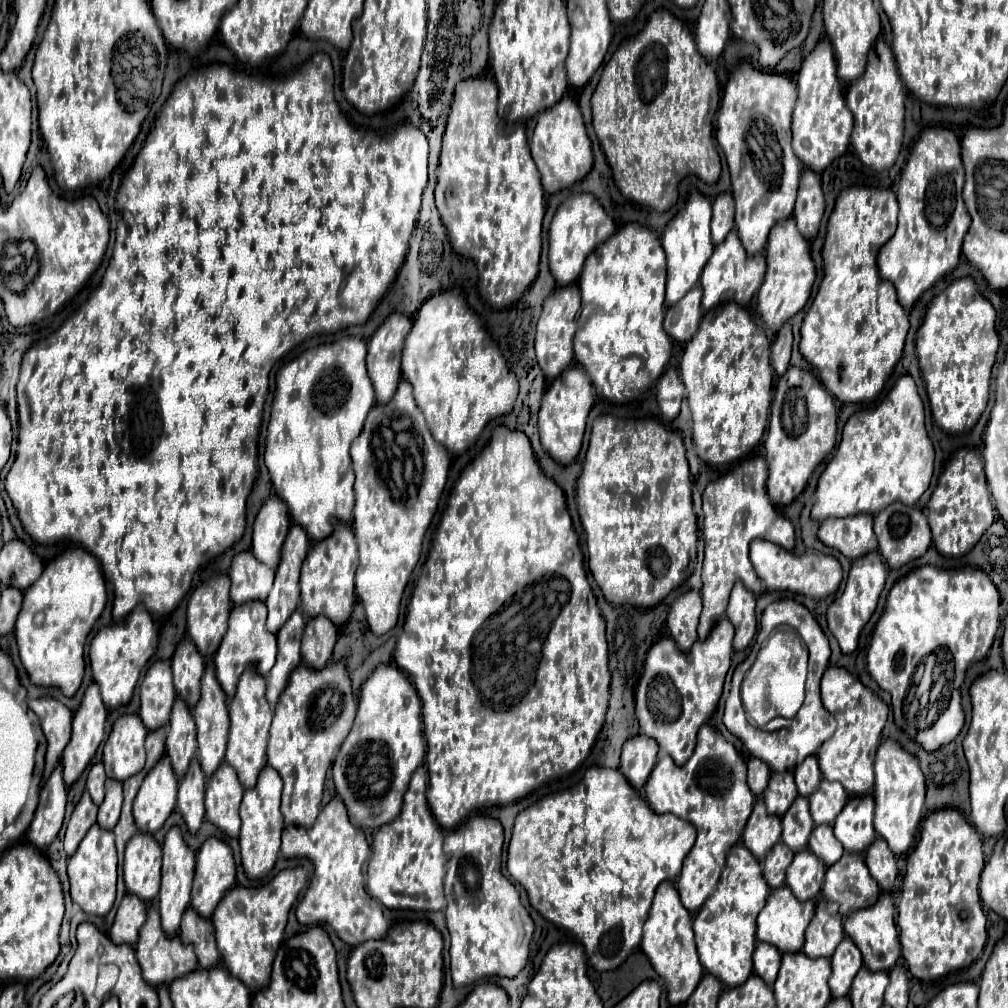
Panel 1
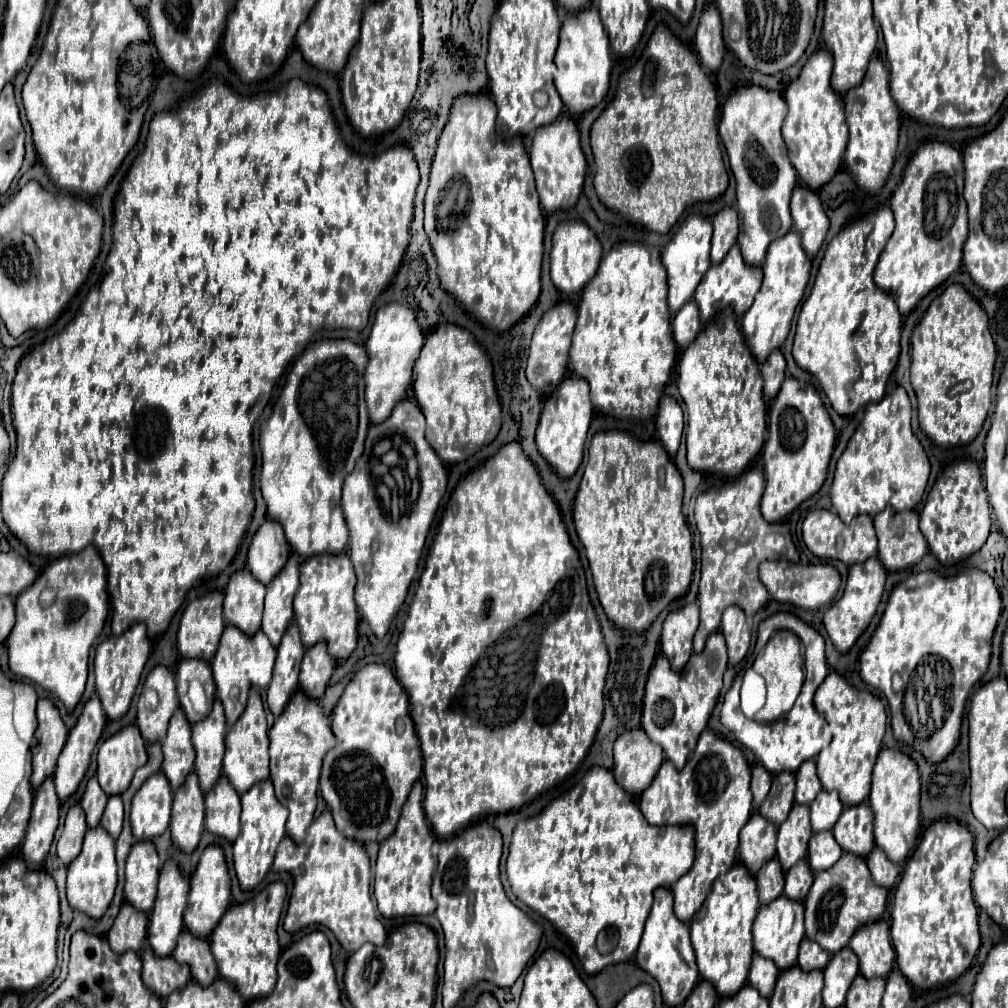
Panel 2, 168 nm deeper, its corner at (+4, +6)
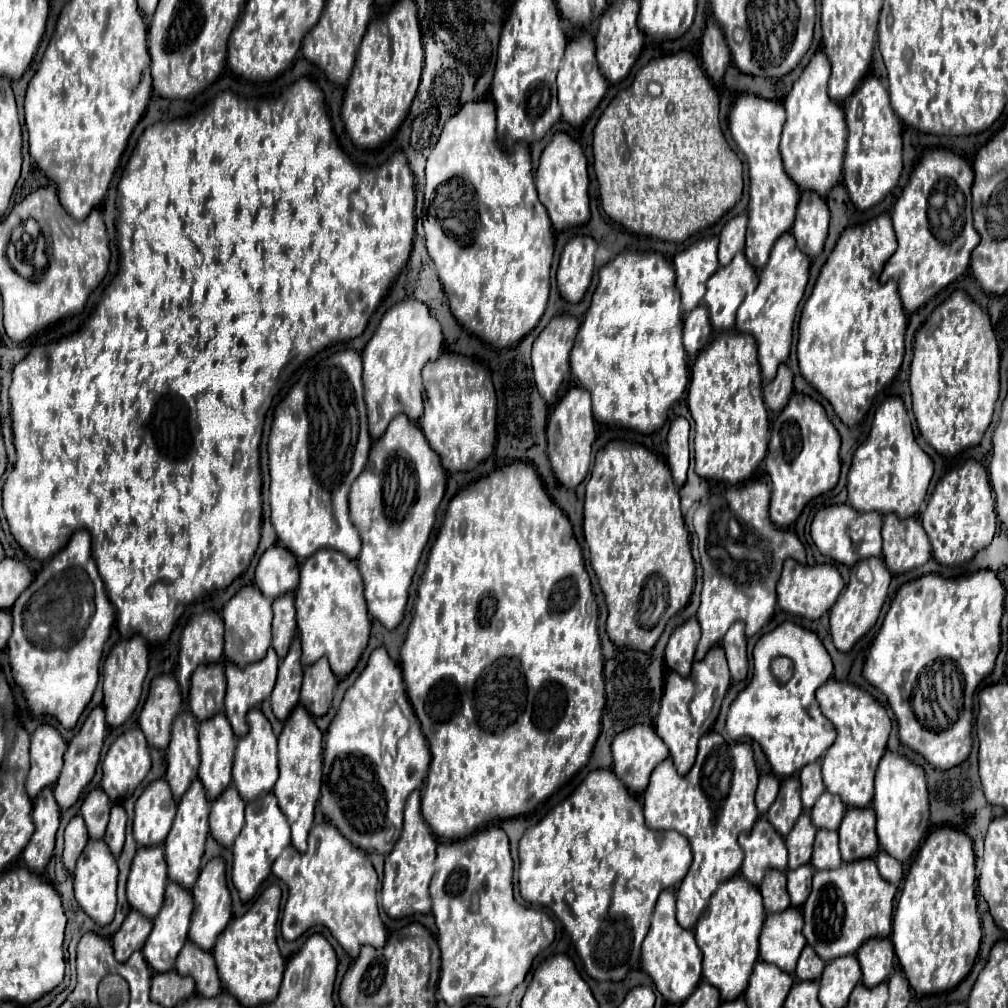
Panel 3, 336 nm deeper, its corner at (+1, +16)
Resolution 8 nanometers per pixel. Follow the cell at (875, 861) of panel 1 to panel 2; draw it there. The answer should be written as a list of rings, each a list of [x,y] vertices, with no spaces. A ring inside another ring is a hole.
[[[878,846],[870,852],[866,862],[868,862],[868,868],[870,868],[876,884],[880,884],[884,888],[892,888],[896,884],[898,868],[894,868],[894,864],[888,860],[888,856]]]

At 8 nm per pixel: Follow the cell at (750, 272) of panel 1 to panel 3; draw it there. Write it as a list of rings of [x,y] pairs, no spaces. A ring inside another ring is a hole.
[[[739,252],[731,264],[721,266],[711,280],[707,280],[705,304],[709,308],[711,324],[715,330],[729,330],[735,324],[735,312],[749,292],[759,284],[755,268]]]

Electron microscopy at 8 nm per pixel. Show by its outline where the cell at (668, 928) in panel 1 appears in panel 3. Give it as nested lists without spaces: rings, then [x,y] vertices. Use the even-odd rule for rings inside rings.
[[[665,890],[655,904],[651,928],[641,950],[641,966],[651,976],[667,1004],[681,1004],[683,1000],[687,1000],[687,996],[695,990],[695,984],[699,984],[701,980],[701,950],[693,932],[681,928],[675,920],[673,890]]]

